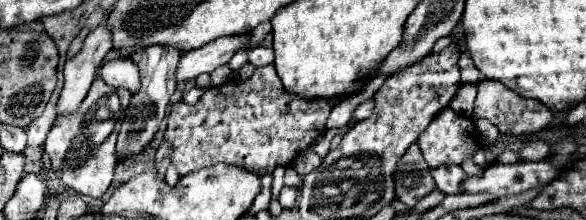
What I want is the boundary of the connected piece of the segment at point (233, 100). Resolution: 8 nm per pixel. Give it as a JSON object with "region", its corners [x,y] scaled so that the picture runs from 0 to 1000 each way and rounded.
{"region":[[[459,291],[449,309],[435,309],[432,345],[422,364],[398,355],[384,391],[357,400],[329,482],[316,464],[295,473],[292,518],[285,536],[285,591],[278,636],[288,645],[295,673],[288,718],[292,718],[292,755],[305,782],[305,800],[316,800],[346,755],[353,764],[374,736],[404,745],[432,791],[452,800],[452,791],[466,791],[469,755],[476,745],[493,755],[510,700],[517,700],[541,645],[541,627],[558,591],[555,564],[568,482],[572,473],[565,455],[544,455],[544,445],[524,455],[490,418],[469,327],[469,291]]]}

